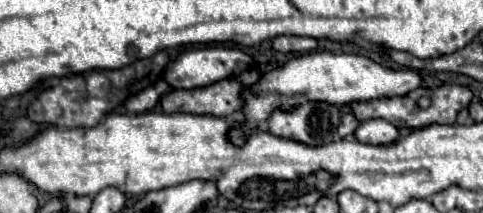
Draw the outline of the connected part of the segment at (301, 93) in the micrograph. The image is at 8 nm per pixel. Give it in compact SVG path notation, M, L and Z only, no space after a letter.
M312 51L294 55L284 65L278 65L260 75L260 79L242 89L244 123L228 131L228 141L242 147L246 139L258 129L258 121L266 121L274 109L294 109L302 101L326 101L330 105L346 105L354 101L370 101L378 97L406 95L412 89L424 85L424 77L418 71L394 71L374 63L362 55L334 55L328 51Z

